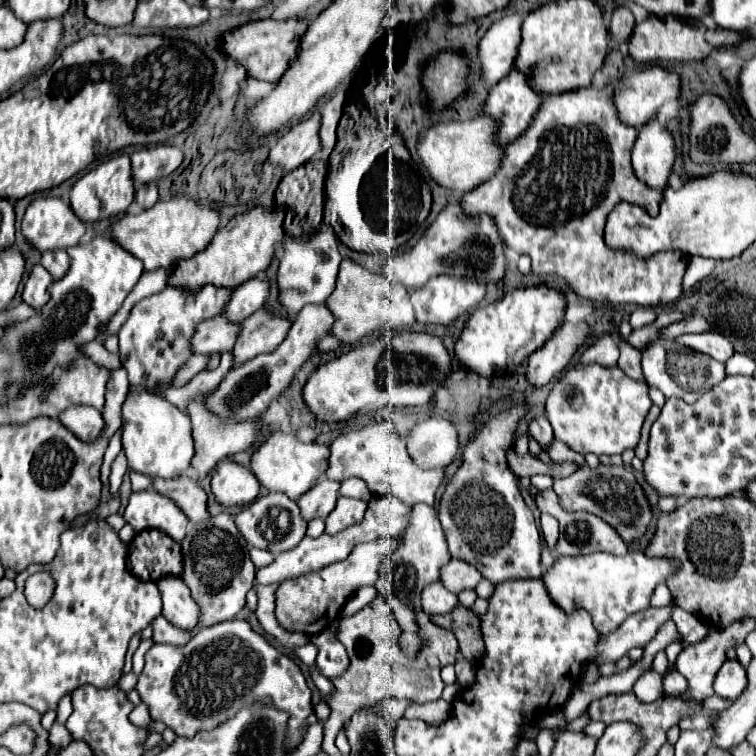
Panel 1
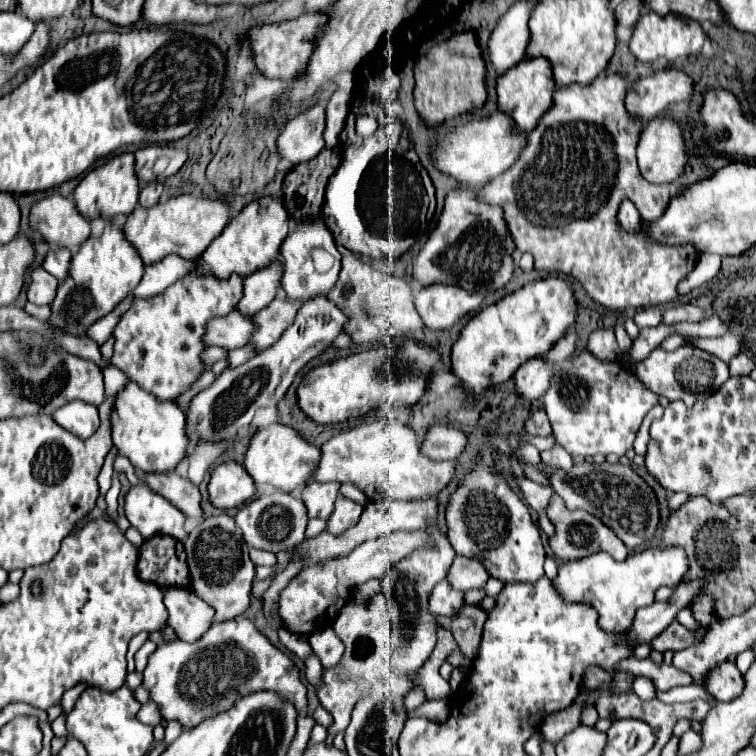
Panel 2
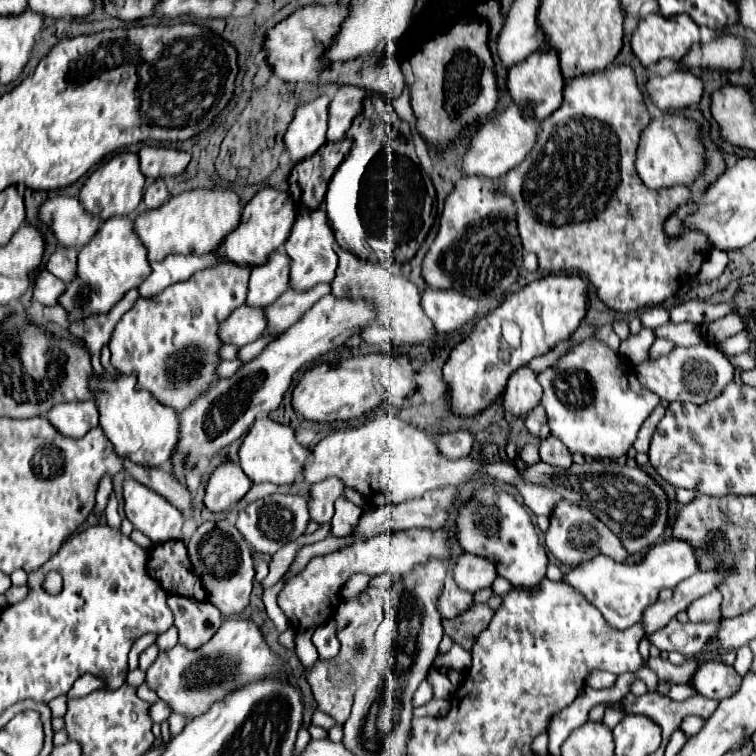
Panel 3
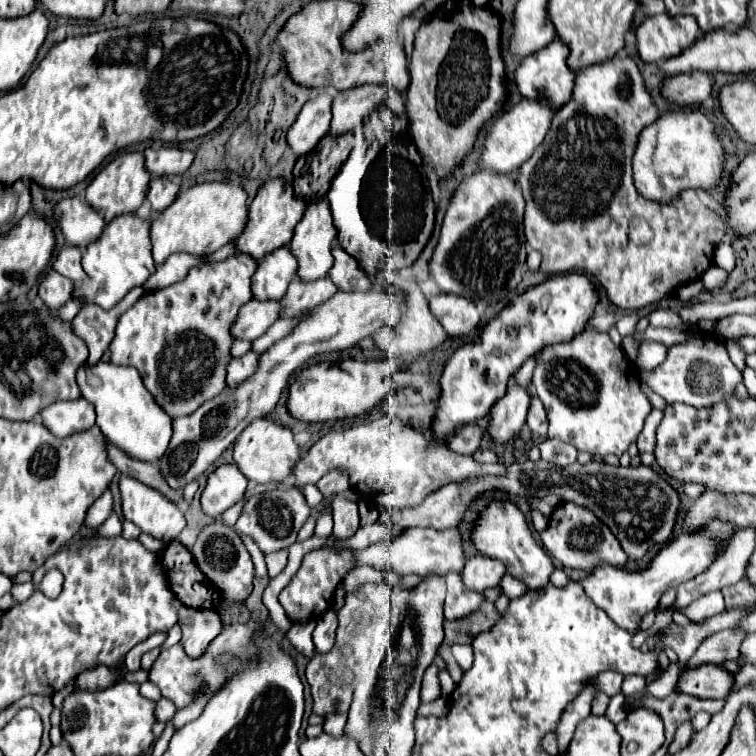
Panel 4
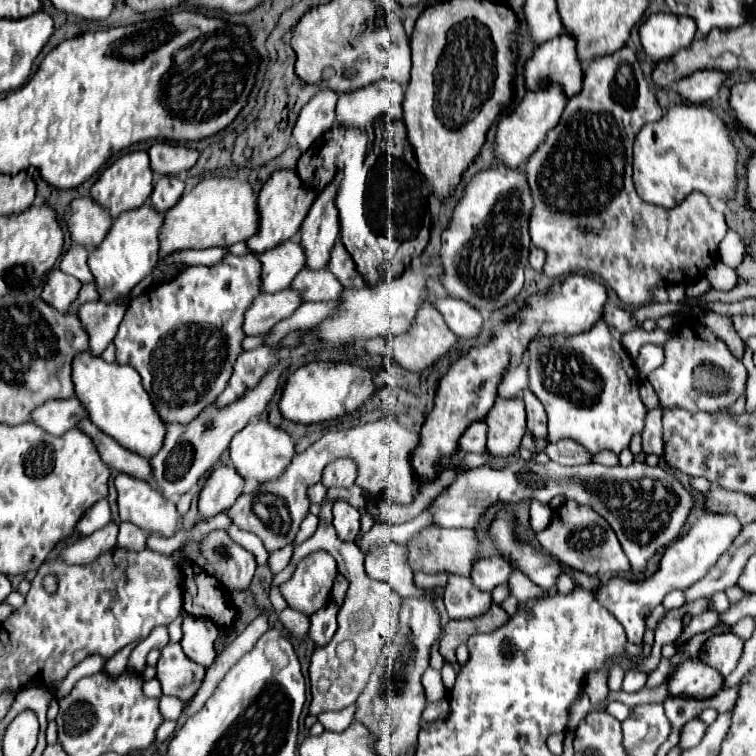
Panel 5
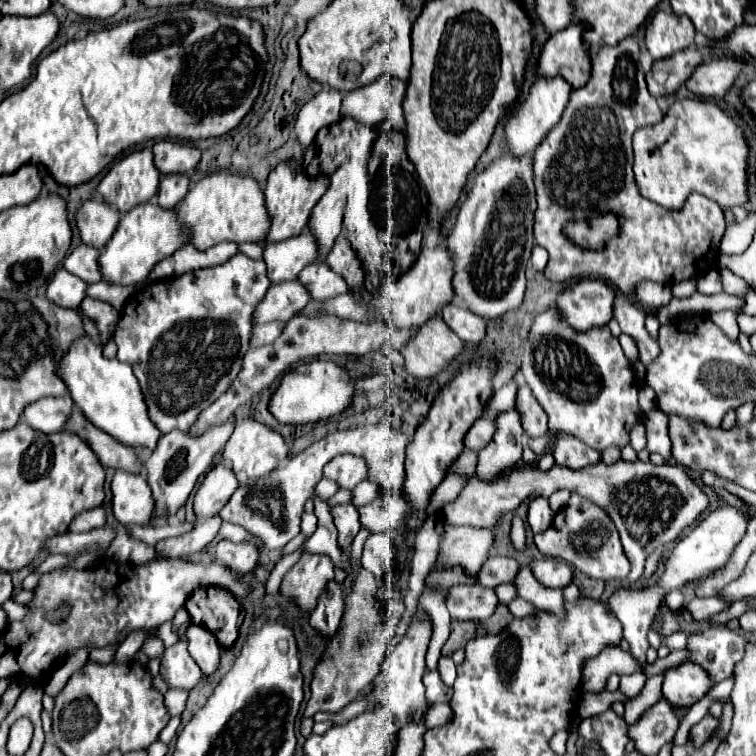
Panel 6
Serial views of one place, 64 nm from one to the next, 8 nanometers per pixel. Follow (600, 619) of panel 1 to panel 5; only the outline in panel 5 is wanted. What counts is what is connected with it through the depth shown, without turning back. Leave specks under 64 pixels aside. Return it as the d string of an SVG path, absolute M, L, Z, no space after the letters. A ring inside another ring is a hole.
M704 514L684 536L680 536L674 544L670 544L658 564L658 570L644 578L644 580L626 580L622 576L610 576L594 590L596 600L624 626L626 636L630 642L642 644L644 636L644 618L654 610L658 604L662 604L662 598L670 590L684 590L696 580L700 580L716 562L718 558L728 550L732 540L740 534L742 524L732 514Z

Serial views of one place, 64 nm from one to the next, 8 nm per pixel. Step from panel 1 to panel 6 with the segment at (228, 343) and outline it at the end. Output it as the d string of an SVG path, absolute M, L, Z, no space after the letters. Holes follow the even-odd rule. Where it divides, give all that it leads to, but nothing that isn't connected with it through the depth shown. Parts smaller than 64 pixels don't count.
M298 280L270 286L262 302L256 306L256 312L252 314L252 324L260 326L274 320L288 322L296 312L300 312L308 304L308 300L310 294Z

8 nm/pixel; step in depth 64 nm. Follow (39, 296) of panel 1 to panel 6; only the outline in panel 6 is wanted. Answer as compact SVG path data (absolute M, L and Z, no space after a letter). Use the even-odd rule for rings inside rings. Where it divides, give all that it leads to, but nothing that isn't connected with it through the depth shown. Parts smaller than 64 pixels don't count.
M58 268L48 284L46 298L60 308L78 308L86 296L86 282L72 276L64 268Z

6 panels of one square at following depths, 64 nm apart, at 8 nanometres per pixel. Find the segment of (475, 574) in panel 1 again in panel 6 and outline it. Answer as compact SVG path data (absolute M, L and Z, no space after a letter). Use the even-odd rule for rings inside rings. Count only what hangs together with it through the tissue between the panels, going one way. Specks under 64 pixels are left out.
M490 556L478 576L476 576L476 582L484 588L496 588L498 584L504 584L504 582L512 582L518 574L518 562L514 558L506 558L506 556Z

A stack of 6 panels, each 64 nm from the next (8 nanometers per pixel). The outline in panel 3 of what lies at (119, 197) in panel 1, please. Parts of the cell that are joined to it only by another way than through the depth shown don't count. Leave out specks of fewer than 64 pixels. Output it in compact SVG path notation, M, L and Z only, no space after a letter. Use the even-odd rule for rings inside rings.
M122 152L110 158L106 164L102 164L88 176L78 198L88 214L108 220L112 216L128 216L130 212L134 212L142 200L142 194L144 194L144 176L138 166L138 156L134 152Z

